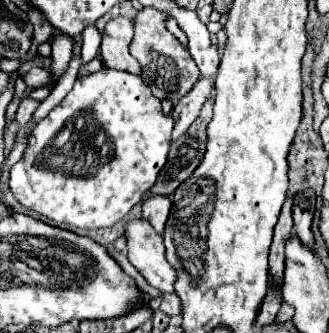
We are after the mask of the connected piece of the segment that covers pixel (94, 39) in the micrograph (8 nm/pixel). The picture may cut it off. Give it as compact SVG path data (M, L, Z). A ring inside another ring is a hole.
M89 24L89 28L85 28L85 32L81 34L83 38L83 48L81 48L81 60L83 64L91 62L97 52L99 52L99 42L101 42L101 32L97 30L95 24Z

